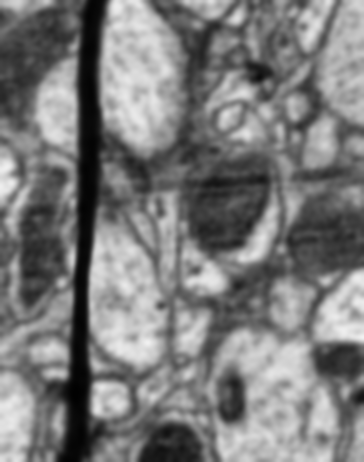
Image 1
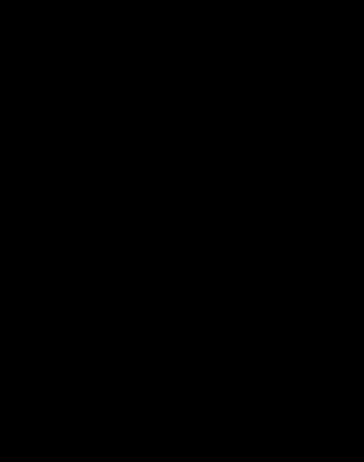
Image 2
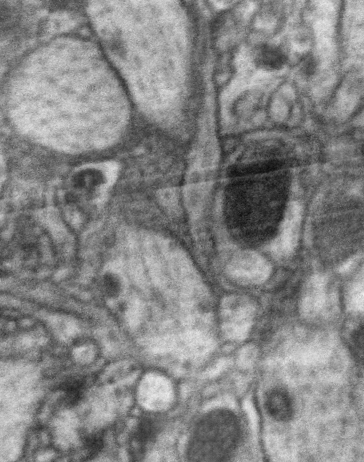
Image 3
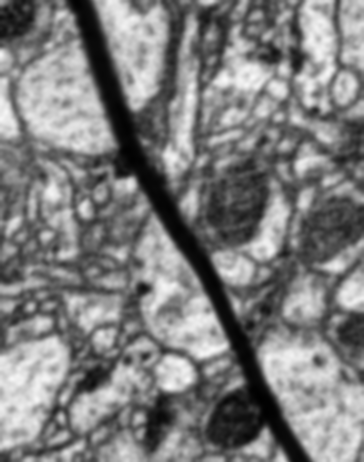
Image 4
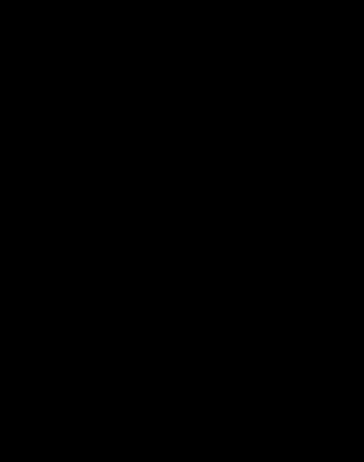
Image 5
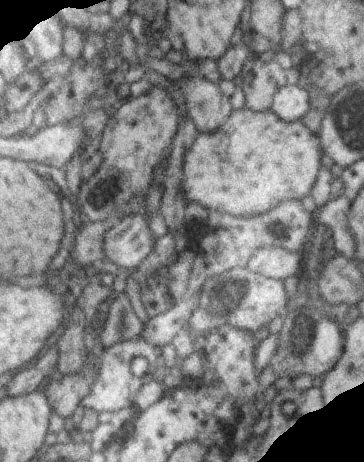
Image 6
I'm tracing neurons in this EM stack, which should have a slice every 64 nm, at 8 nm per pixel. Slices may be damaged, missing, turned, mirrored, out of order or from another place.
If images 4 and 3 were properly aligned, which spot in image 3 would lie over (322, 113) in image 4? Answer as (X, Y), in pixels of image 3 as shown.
(329, 120)

